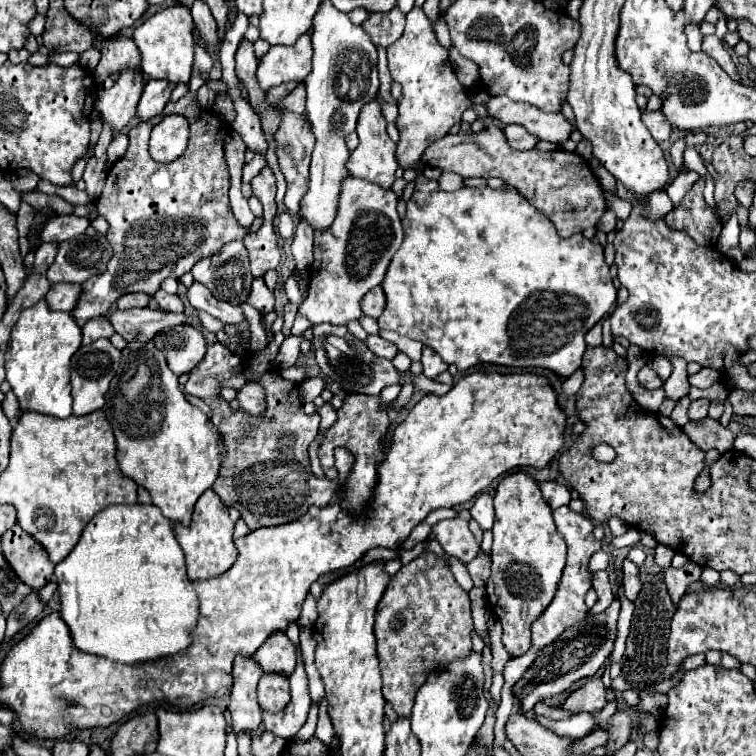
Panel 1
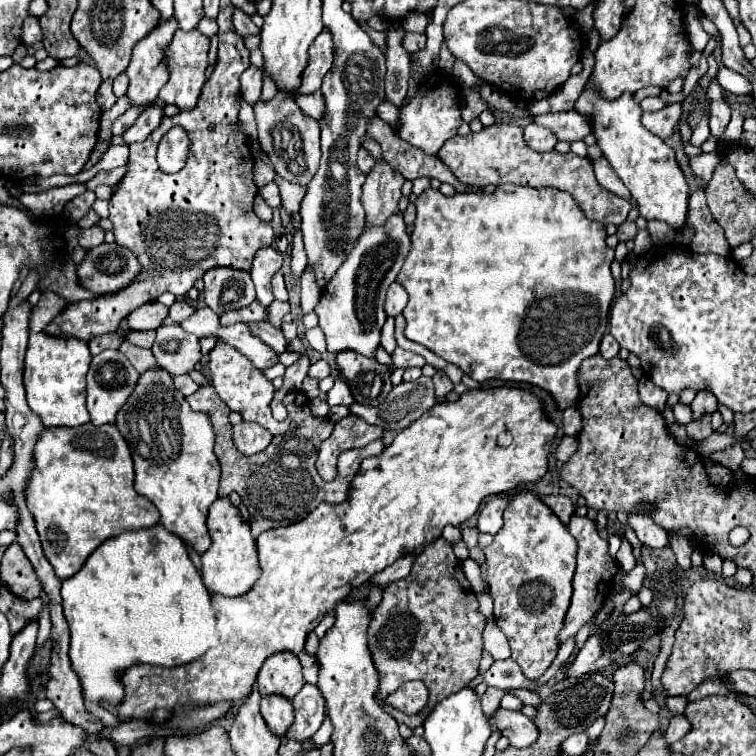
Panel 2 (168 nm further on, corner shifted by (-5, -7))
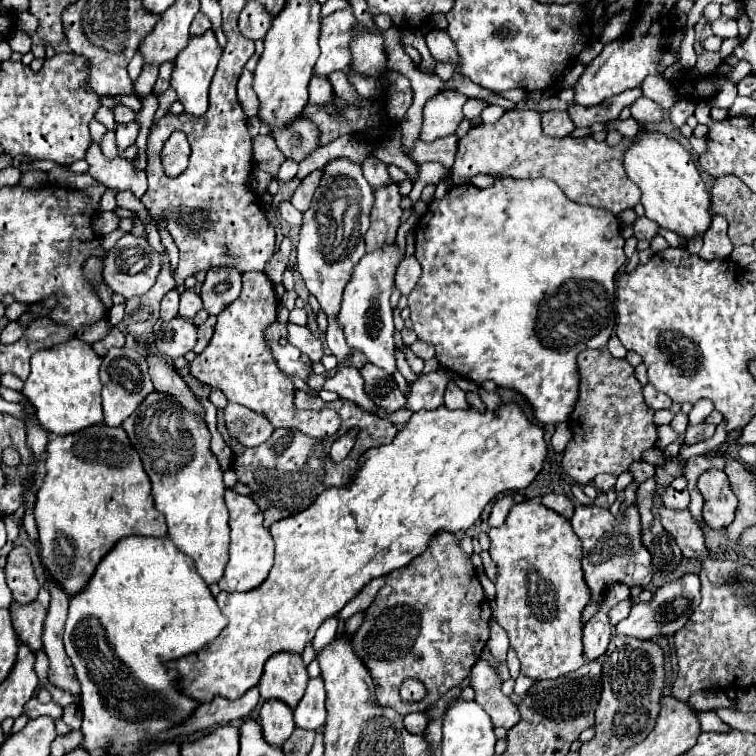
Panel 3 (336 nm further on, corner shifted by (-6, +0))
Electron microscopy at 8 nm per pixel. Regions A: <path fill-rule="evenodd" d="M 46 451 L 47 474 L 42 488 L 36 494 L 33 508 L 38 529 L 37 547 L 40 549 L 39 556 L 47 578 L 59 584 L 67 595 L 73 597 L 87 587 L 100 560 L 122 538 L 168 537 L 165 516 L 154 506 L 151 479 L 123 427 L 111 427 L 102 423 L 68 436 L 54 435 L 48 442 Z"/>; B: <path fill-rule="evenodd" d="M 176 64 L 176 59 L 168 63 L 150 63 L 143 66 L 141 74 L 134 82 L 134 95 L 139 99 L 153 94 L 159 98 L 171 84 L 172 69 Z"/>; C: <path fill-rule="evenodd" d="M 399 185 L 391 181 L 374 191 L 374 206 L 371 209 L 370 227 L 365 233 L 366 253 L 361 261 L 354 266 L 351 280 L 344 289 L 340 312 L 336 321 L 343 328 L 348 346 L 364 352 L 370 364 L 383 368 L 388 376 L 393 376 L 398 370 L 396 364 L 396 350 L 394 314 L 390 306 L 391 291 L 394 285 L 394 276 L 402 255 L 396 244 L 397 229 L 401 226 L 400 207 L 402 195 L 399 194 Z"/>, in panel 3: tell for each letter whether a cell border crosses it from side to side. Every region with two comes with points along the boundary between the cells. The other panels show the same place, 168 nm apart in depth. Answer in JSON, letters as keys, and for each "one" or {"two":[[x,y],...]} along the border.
{"A":"one","B":{"two":[[159,65],[155,83],[151,88],[152,93]]},"C":{"two":[[395,243],[384,244],[374,251],[366,253]]}}

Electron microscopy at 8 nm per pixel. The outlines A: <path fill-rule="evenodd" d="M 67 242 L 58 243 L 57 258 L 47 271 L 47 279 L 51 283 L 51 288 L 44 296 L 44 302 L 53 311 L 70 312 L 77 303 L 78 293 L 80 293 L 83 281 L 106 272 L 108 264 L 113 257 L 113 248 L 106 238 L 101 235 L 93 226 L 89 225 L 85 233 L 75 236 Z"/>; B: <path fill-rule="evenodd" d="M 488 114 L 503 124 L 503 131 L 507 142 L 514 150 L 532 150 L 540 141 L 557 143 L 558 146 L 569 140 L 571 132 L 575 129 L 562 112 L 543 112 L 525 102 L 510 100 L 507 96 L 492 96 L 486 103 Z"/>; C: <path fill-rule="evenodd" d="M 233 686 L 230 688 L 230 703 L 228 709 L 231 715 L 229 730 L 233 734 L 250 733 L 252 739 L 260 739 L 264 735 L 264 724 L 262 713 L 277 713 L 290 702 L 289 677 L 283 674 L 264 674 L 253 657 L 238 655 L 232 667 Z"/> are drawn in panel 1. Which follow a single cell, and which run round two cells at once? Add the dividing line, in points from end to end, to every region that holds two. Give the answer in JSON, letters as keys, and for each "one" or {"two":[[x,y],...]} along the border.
{"A":{"two":[[51,284],[75,282],[79,285]]},"B":{"two":[[503,125],[520,123],[540,140]]},"C":{"two":[[263,673],[258,679],[255,692],[258,705],[264,711]]}}

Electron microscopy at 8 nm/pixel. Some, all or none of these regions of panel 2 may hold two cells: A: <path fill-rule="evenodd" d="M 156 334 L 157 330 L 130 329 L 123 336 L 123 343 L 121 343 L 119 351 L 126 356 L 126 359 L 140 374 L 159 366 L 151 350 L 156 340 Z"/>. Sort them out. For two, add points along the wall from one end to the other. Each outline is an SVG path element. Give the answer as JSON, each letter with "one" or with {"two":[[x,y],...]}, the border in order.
{"A":{"two":[[123,341],[126,340],[143,348],[150,349]]}}

